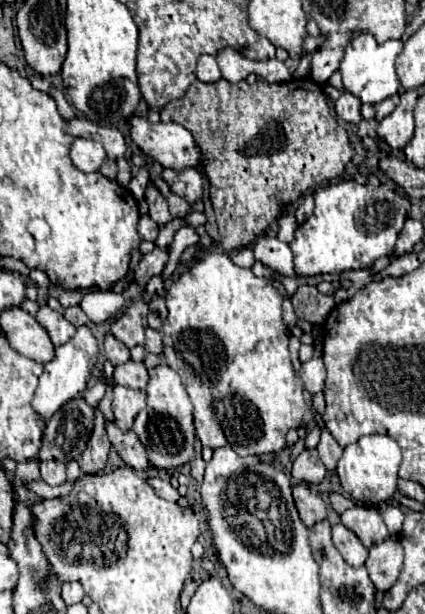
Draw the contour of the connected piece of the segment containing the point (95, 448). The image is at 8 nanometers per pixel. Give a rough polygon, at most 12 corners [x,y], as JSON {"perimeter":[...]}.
{"perimeter":[[96,408],[94,430],[82,452],[80,468],[96,474],[104,468],[110,440],[106,418]]}

